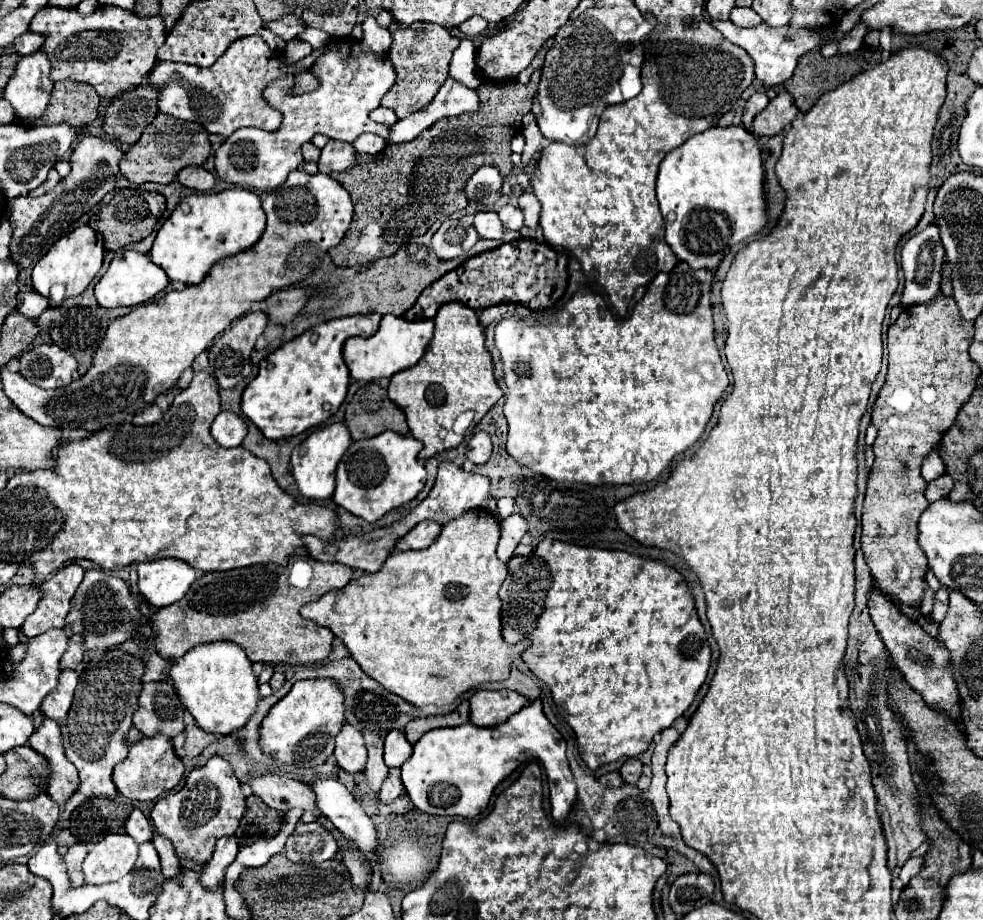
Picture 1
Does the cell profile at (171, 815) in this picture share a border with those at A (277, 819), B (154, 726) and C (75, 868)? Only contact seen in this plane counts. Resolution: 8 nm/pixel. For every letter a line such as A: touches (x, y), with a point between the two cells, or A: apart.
A: touches (243, 814)
B: apart
C: apart

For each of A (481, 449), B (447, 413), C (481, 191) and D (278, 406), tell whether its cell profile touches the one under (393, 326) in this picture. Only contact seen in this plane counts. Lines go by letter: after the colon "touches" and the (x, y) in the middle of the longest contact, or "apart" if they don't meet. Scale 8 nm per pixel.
A: apart
B: touches (423, 353)
C: apart
D: touches (359, 336)

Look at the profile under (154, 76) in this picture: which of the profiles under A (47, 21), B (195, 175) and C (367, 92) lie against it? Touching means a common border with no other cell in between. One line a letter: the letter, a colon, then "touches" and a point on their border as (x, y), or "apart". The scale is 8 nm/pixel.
A: touches (150, 70)
B: apart
C: touches (269, 106)

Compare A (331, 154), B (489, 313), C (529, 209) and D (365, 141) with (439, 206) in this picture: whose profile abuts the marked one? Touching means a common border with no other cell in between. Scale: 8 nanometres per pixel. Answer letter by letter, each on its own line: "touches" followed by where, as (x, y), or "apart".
A: touches (346, 168)
B: apart
C: apart
D: touches (372, 154)

